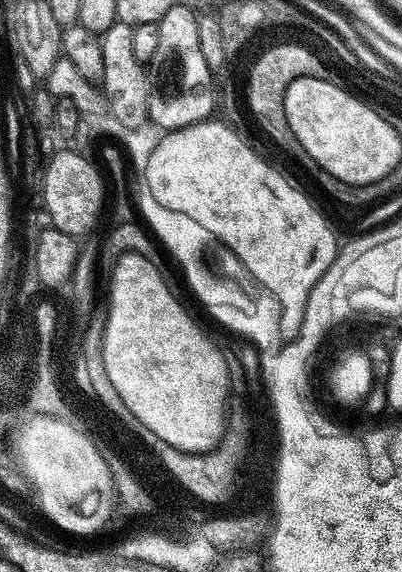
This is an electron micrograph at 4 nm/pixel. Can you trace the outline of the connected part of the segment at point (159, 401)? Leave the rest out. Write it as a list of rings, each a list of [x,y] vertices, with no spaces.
[[[123,255],[123,257],[114,264],[112,271],[112,296],[108,299],[108,320],[104,323],[104,375],[108,378],[107,386],[118,393],[121,398],[122,407],[130,409],[150,433],[162,437],[167,445],[174,445],[174,449],[191,451],[193,453],[203,453],[211,451],[217,447],[226,430],[226,404],[230,398],[230,382],[226,361],[223,360],[223,353],[219,346],[212,344],[212,339],[188,316],[188,311],[182,304],[176,300],[174,292],[168,288],[168,283],[164,280],[162,272],[156,268],[157,264],[151,259],[141,255]]]

